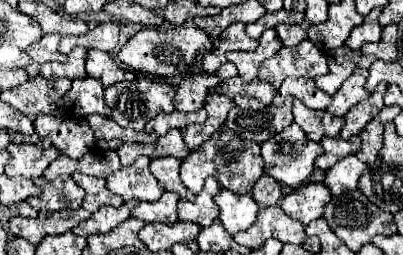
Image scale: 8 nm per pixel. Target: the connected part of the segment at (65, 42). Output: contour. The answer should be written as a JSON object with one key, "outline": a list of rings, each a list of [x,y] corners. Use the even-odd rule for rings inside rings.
{"outline":[[[108,22],[108,24],[98,24],[84,36],[64,36],[60,40],[60,52],[68,54],[72,48],[82,46],[82,48],[98,48],[104,52],[112,52],[118,44],[118,26]]]}

